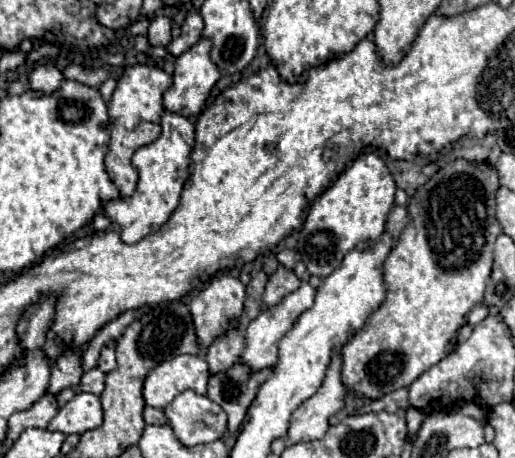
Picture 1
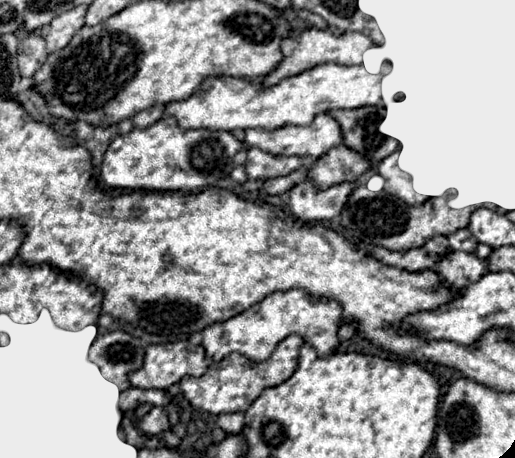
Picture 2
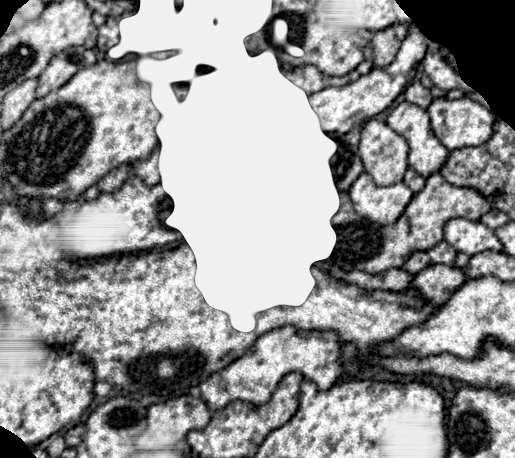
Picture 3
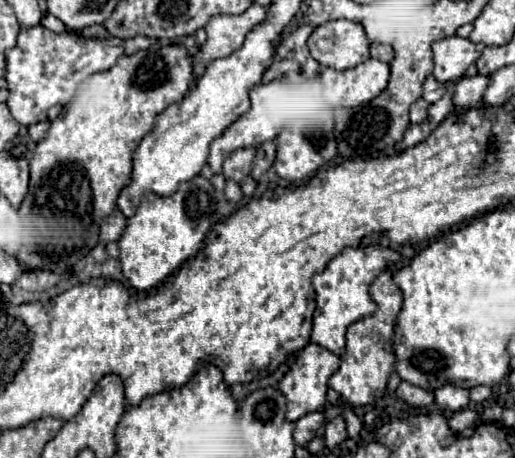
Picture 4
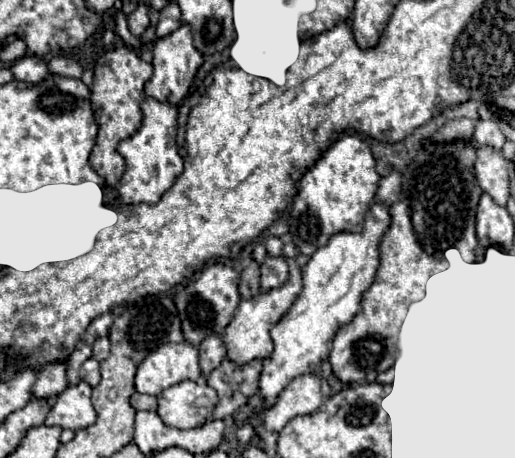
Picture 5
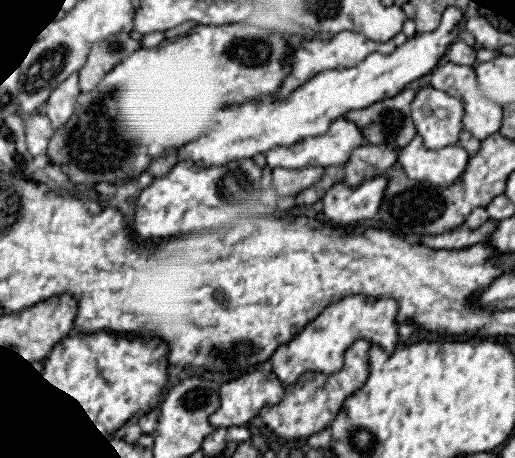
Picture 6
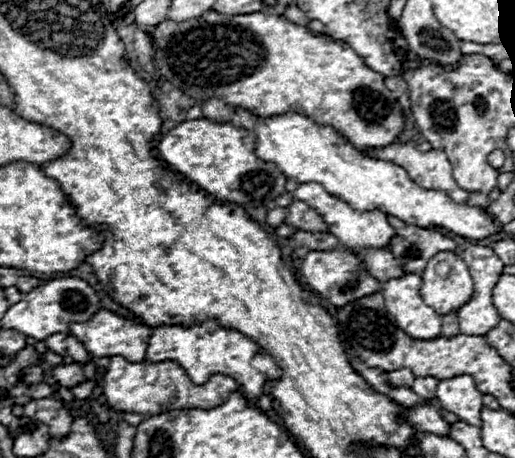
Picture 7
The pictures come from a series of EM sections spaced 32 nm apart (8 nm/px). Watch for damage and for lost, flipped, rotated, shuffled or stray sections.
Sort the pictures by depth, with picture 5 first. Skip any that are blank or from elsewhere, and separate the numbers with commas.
5, 4, 7, 1, 6, 2, 3

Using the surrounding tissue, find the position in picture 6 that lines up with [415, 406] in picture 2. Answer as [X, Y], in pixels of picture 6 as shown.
[495, 381]

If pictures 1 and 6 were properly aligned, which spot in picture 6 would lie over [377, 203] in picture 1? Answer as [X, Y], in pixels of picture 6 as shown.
[166, 190]

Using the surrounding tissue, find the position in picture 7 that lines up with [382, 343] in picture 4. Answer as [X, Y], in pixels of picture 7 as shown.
[167, 398]

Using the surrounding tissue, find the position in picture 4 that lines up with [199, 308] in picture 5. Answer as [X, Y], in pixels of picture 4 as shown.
[316, 137]

